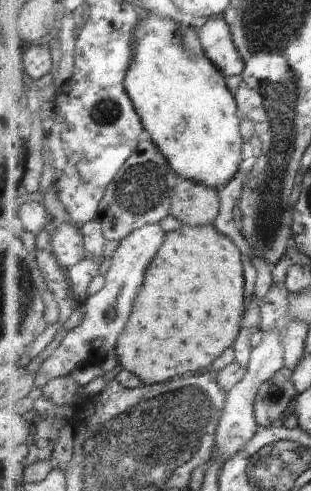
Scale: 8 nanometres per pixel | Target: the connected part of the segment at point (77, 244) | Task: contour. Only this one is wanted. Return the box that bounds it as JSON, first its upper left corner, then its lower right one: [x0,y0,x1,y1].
[51,224,86,270]

